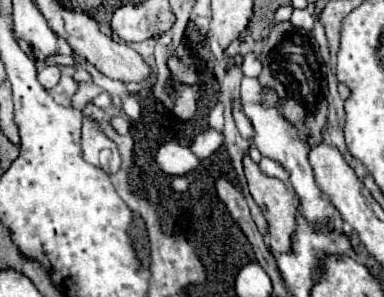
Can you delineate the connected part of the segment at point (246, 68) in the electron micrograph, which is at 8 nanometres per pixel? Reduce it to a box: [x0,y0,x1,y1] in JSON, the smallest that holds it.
[241,53,261,77]

